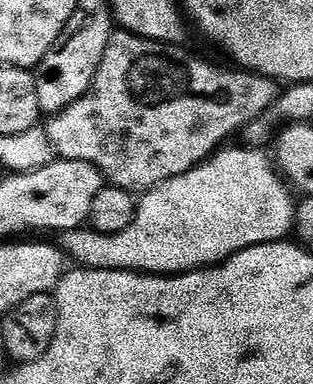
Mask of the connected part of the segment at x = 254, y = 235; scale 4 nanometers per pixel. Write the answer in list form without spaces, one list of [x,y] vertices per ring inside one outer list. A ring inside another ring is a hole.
[[[238,147],[216,151],[193,170],[177,178],[169,178],[161,182],[161,186],[142,193],[133,222],[129,222],[129,230],[121,230],[121,234],[101,234],[87,226],[74,228],[58,237],[58,246],[76,265],[84,268],[108,268],[152,276],[178,276],[180,272],[194,272],[197,268],[221,264],[246,248],[286,241],[295,226],[297,204],[294,199],[291,201],[291,196],[287,193],[288,185],[284,177],[277,171],[266,151]]]

